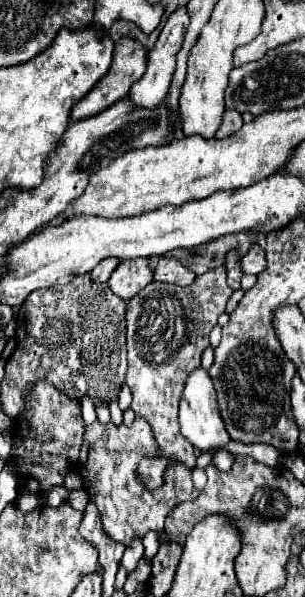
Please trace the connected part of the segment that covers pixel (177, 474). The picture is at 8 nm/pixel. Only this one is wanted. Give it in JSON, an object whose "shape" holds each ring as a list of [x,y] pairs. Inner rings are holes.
{"shape":[[[139,416],[131,426],[115,426],[113,422],[93,422],[91,426],[85,426],[77,472],[83,478],[83,488],[89,494],[89,502],[99,508],[103,532],[119,544],[131,546],[133,538],[143,538],[149,530],[163,532],[163,522],[171,508],[199,496],[199,490],[191,480],[191,470],[183,464],[171,464],[165,472],[163,486],[157,490],[147,490],[137,480],[135,468],[143,456],[153,456],[155,452],[157,450],[151,426]]]}

